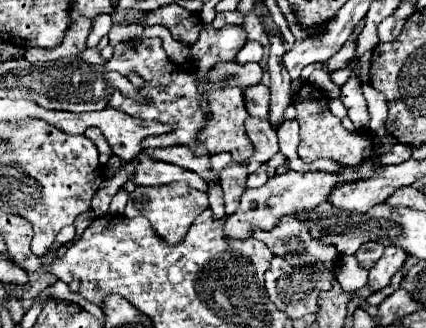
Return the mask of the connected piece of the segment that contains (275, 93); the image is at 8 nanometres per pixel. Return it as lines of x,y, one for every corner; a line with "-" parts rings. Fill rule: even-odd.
270,36
270,60
268,60
268,74
270,74
270,118
268,122
272,128
278,128
284,122
284,110
288,104
292,104
292,90
290,90
290,78
286,68
282,66
282,54
280,46
282,40
278,36

